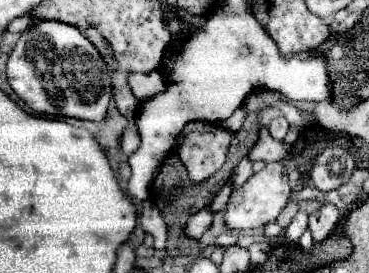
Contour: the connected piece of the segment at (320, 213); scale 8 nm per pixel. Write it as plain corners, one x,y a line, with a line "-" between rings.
331,204
321,206
319,210
315,210
309,216
309,230
313,234
315,242
323,242
325,238
329,238
329,234
335,230
339,222
339,210

